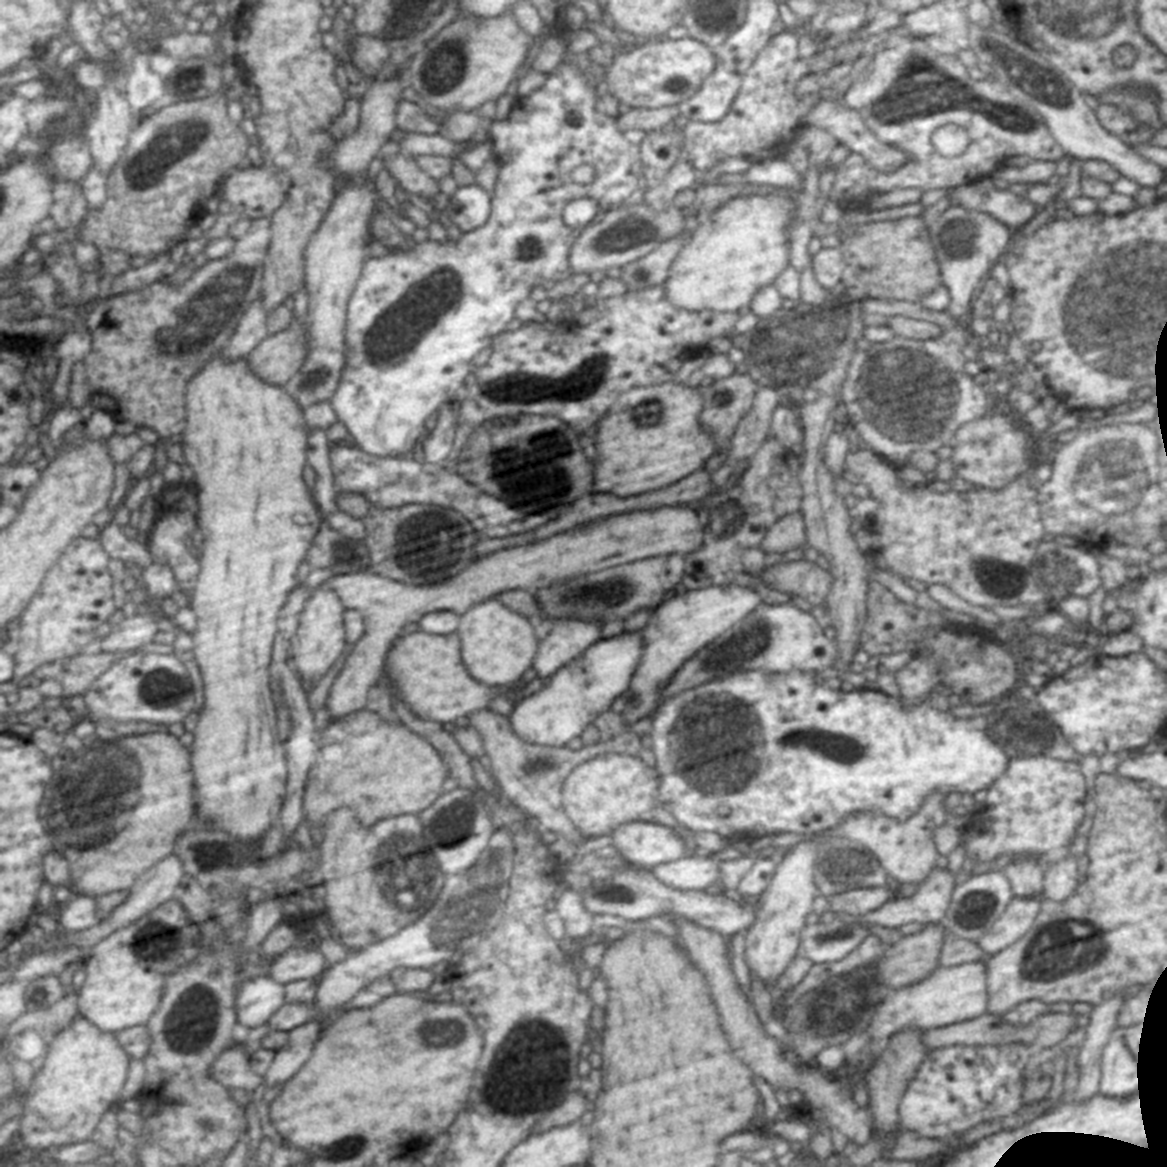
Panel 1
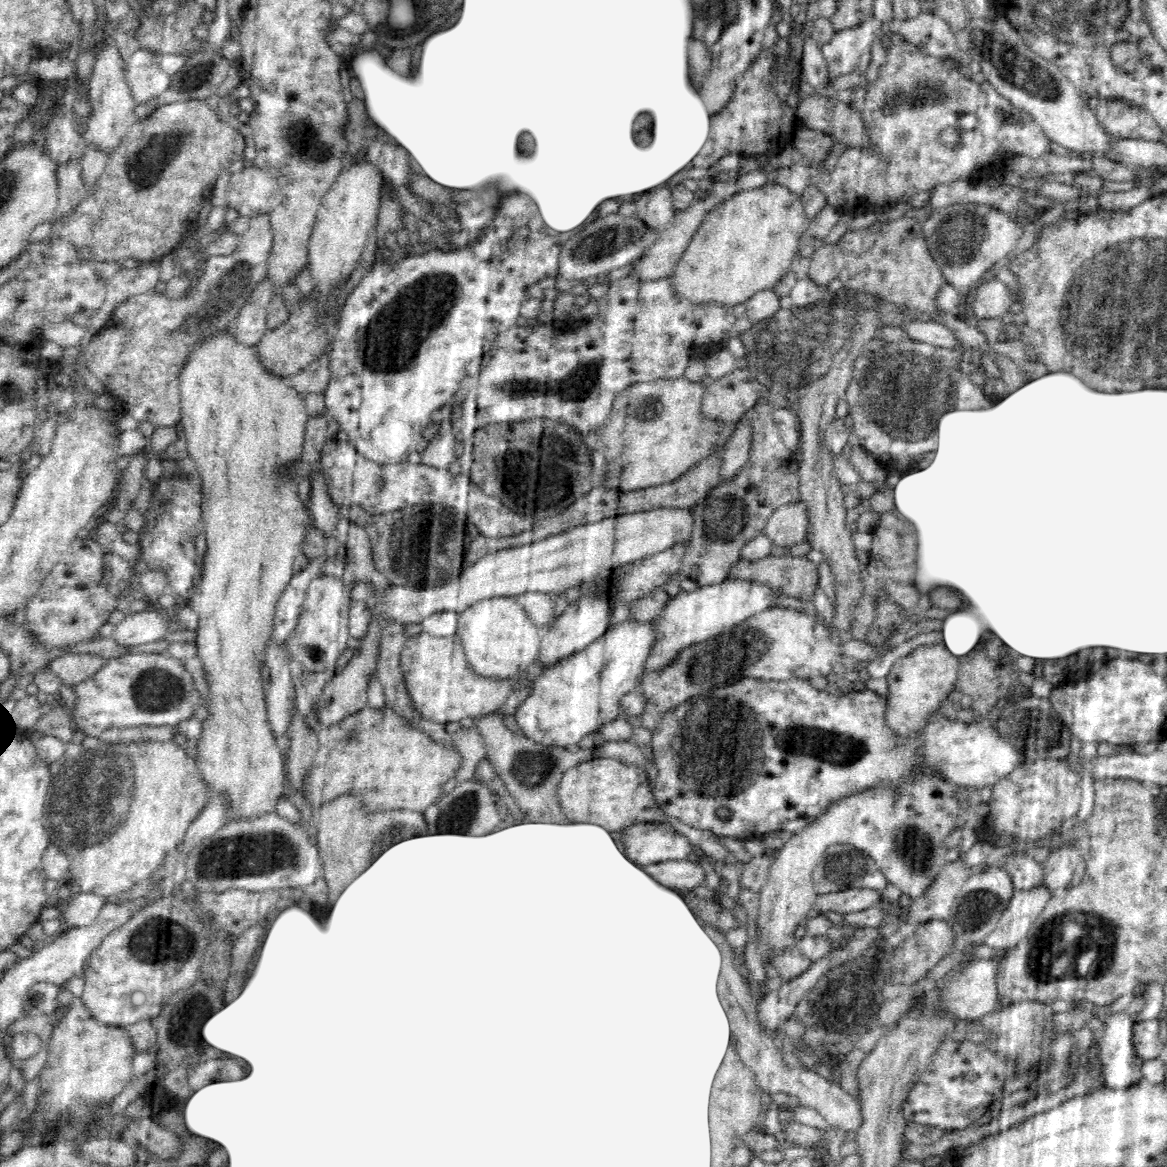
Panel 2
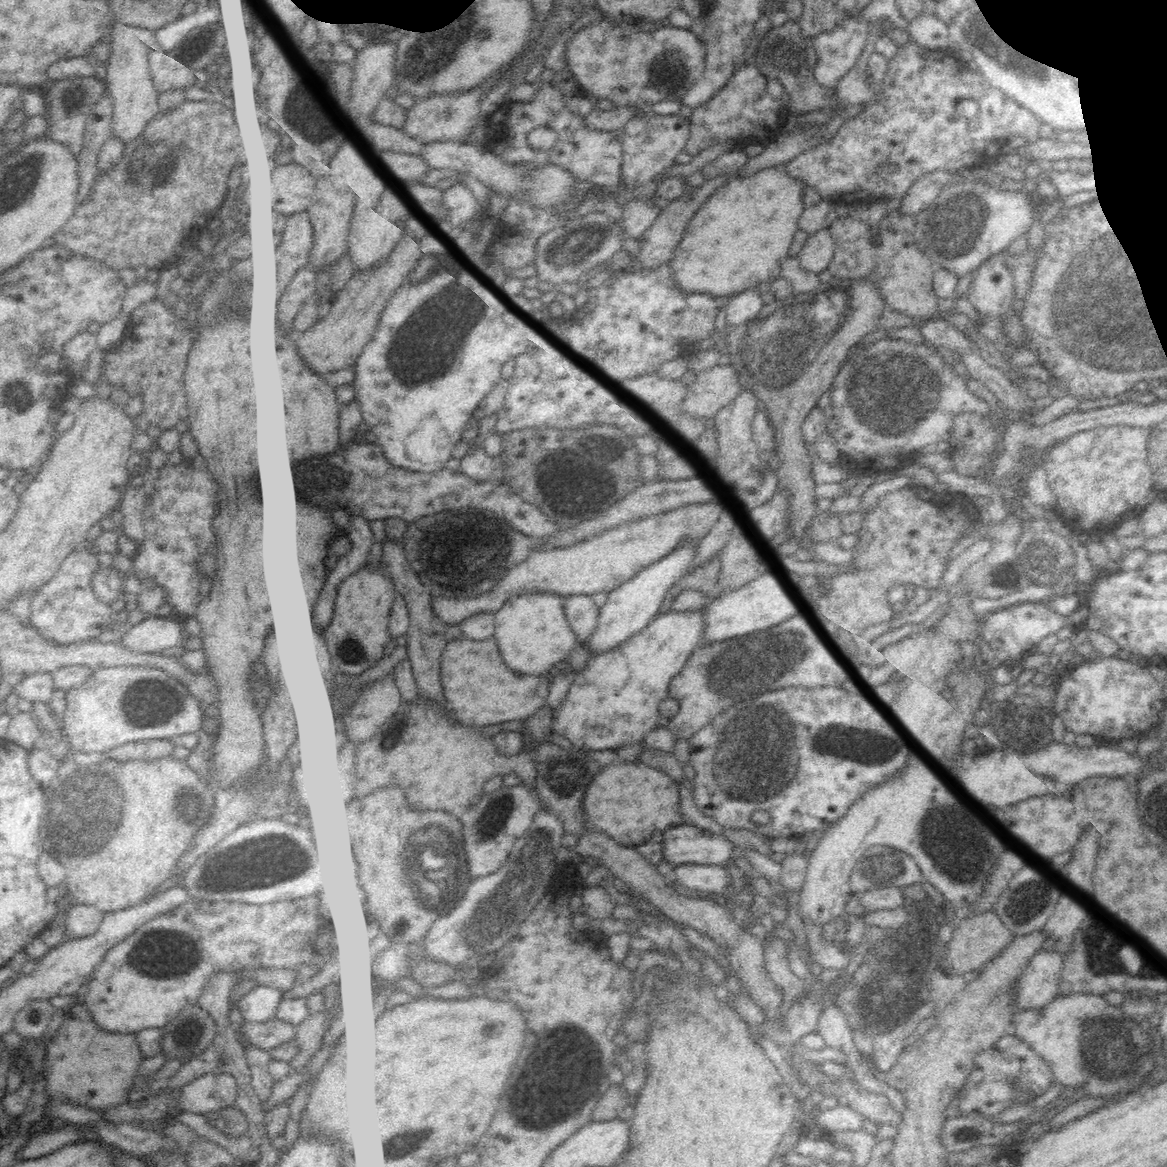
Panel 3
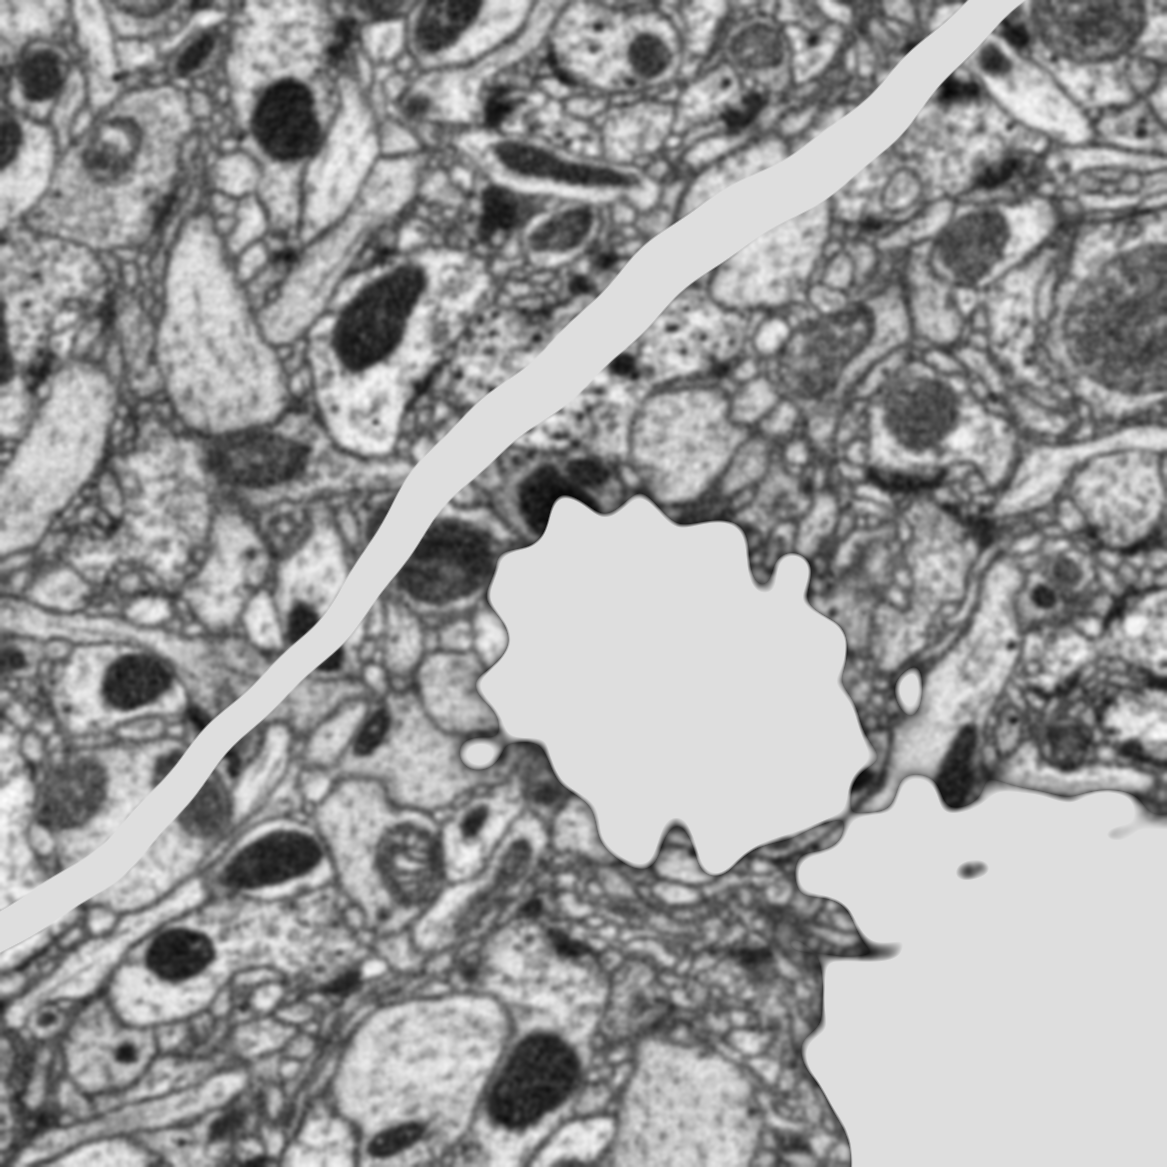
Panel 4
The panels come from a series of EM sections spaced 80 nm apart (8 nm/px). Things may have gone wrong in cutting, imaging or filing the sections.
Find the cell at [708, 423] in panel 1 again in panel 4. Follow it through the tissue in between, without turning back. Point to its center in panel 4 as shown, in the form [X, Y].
[754, 399]

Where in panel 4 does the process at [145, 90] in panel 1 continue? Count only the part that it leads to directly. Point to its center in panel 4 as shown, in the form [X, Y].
[134, 54]

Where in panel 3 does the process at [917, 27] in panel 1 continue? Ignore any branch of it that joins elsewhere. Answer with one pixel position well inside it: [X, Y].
[930, 33]

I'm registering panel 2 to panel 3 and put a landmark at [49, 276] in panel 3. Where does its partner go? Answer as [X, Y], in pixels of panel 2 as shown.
[37, 269]

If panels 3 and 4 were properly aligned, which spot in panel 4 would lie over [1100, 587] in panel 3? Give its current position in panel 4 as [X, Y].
[1130, 610]

